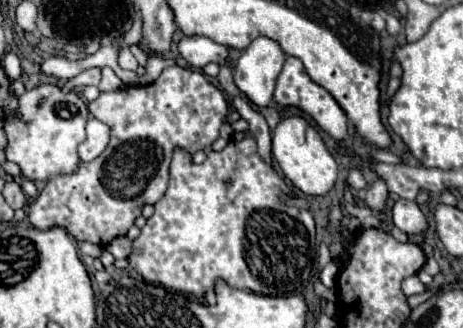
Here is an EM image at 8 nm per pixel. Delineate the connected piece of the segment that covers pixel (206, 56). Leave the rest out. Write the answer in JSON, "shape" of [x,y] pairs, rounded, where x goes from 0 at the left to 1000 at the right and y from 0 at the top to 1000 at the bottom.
{"shape":[[[400,110],[382,140],[387,165],[404,183],[404,195],[425,213],[434,213],[451,189],[482,195],[490,177],[490,146],[443,110]]]}

